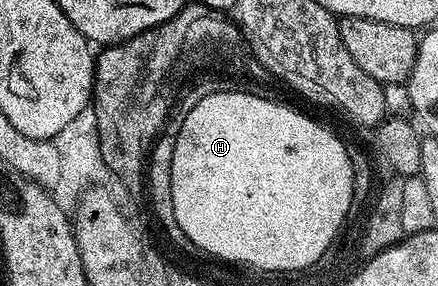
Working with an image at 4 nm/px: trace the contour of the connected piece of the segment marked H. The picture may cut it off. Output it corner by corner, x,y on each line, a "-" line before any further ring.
211,92
198,99
197,103
190,107
187,111
189,113
184,118
184,123
180,126
180,131
175,131
174,137
176,143
174,144
174,160
176,163
176,214
178,215
178,230
181,234
191,234
192,239
196,243
202,244
210,252
222,252
228,258
246,258
249,266
258,265
263,268
265,265
277,267
291,267
298,264
303,265
304,262
312,262
312,258
320,255
320,250
324,250
324,246
328,246
328,238
332,238
332,230
336,230
336,222
340,222
343,215
344,206
348,206
348,163
351,162
353,155
348,152
347,148
331,134
324,126
319,126
312,118
307,118
304,114
299,114
296,110
291,110
288,106
283,106
280,102
271,102
268,96
261,96
253,92
235,92
236,94
217,94

